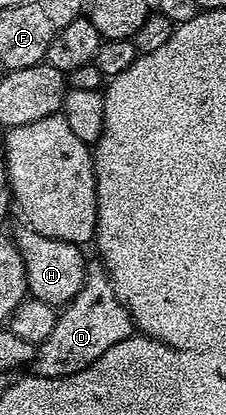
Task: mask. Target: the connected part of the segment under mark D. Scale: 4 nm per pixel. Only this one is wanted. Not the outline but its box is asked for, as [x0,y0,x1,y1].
[31,281,107,377]

